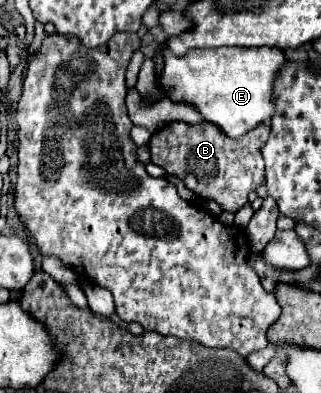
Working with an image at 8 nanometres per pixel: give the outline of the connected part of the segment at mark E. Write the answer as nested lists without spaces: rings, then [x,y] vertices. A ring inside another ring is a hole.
[[[168,48],[162,52],[162,74],[156,78],[160,90],[176,104],[188,104],[198,110],[202,120],[218,126],[226,136],[238,138],[246,134],[250,128],[256,124],[264,122],[270,118],[270,112],[274,112],[274,102],[272,102],[272,82],[280,68],[288,64],[288,58],[282,54],[278,48],[194,48],[188,50],[184,56],[176,56]]]

